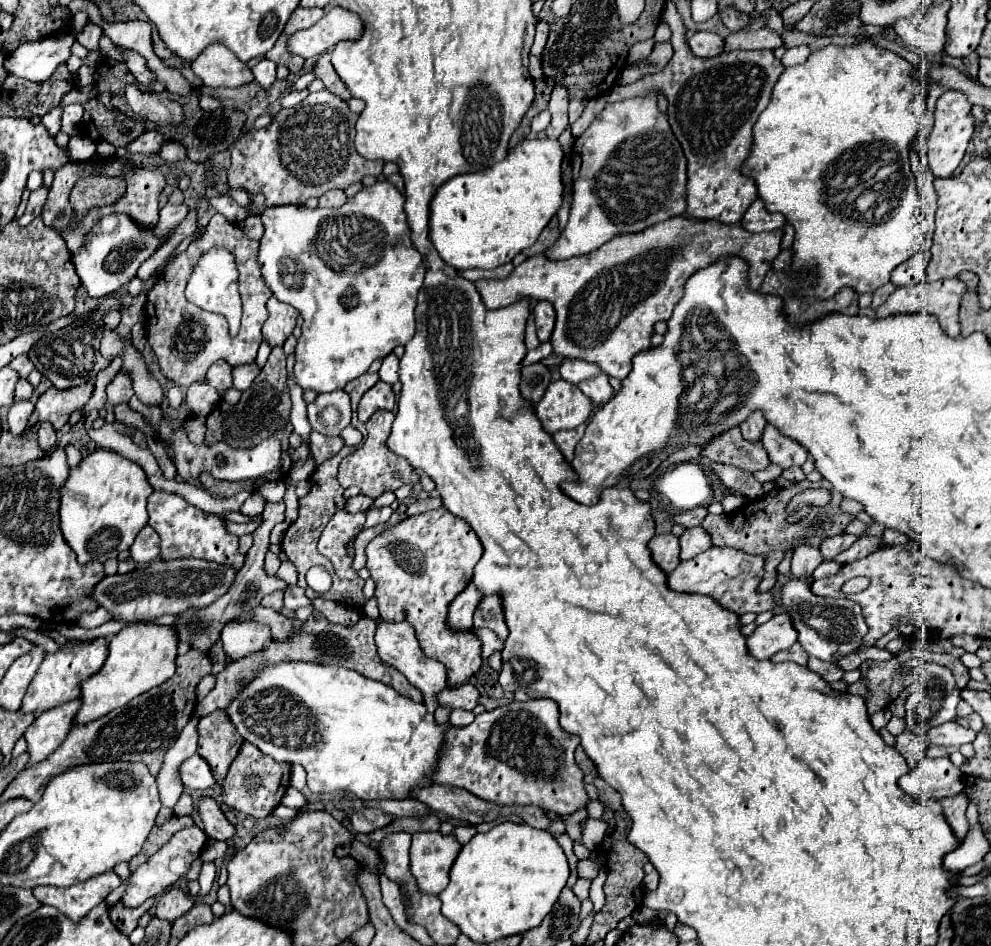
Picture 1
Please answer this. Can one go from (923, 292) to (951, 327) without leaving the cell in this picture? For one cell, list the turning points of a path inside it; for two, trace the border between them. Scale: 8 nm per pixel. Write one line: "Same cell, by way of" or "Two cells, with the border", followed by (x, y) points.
Same cell, by way of (939, 310)

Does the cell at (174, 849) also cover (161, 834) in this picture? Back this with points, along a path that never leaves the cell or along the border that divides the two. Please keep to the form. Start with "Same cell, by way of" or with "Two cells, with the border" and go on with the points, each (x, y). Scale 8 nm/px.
Two cells, with the border (131, 871), (135, 871), (140, 865), (143, 865), (148, 860), (148, 857), (154, 855), (156, 851), (159, 851), (166, 845), (178, 831), (196, 824)

